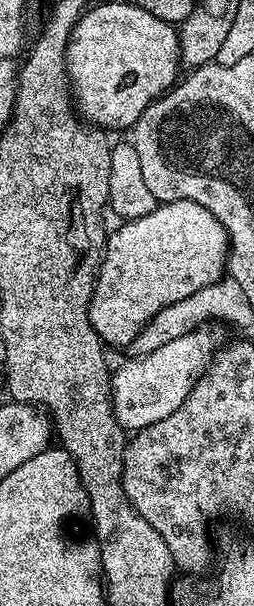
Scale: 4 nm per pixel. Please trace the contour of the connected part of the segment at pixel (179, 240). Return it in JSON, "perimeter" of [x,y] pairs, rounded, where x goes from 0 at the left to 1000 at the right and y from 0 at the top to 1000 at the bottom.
{"perimeter":[[[772,332],[622,335],[579,356],[465,373],[480,375],[429,383],[394,421],[354,492],[354,536],[421,574],[496,576],[646,508],[787,483],[894,452],[898,396],[850,358]]]}

